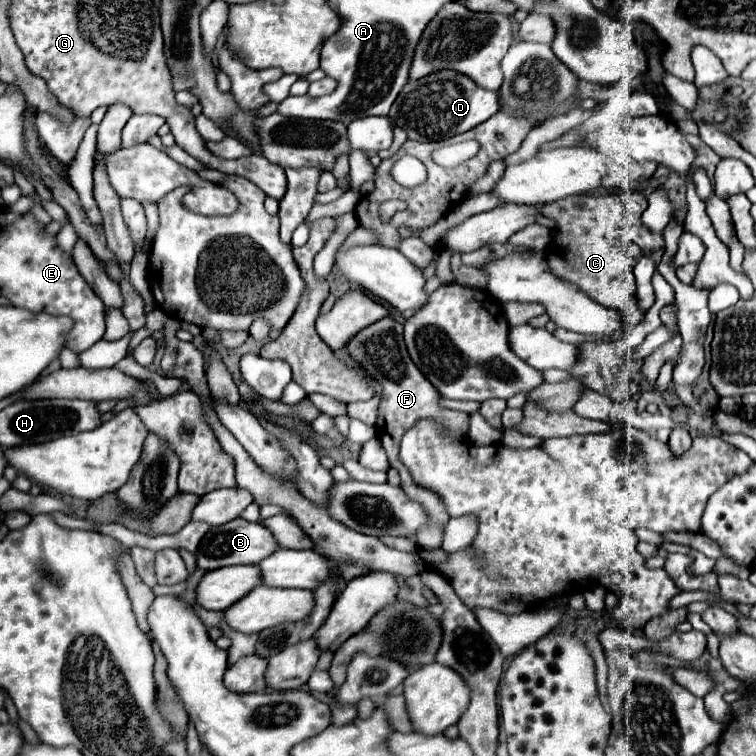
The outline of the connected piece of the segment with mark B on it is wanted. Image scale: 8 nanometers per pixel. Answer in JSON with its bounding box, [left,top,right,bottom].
[196,518,276,570]

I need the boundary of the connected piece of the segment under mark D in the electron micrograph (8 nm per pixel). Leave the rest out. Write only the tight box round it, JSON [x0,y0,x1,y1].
[388,70,500,142]

